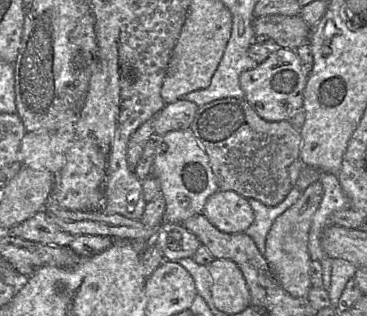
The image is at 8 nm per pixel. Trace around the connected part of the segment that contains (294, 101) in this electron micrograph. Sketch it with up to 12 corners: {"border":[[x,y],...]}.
{"border":[[281,47],[239,81],[267,121],[303,107],[308,75]]}

